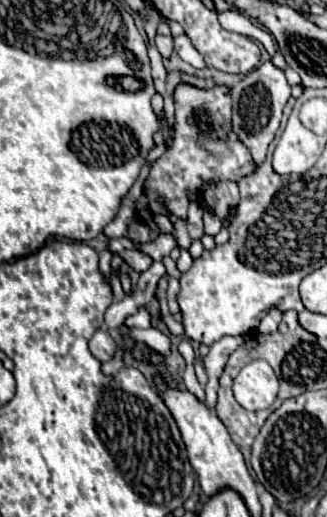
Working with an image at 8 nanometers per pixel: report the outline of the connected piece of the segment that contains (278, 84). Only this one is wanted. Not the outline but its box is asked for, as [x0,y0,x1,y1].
[231,60,291,166]

